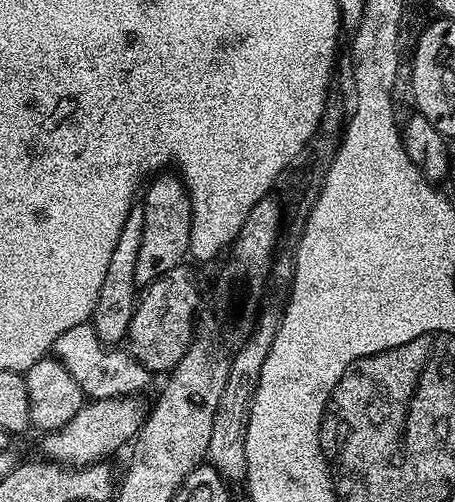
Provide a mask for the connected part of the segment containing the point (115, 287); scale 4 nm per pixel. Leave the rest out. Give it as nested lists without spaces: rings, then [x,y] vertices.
[[[134,204],[129,210],[127,220],[123,220],[123,232],[119,232],[119,241],[115,244],[115,252],[111,252],[111,261],[107,264],[107,272],[103,275],[103,284],[99,287],[99,300],[95,300],[92,324],[99,340],[113,348],[124,343],[129,336],[134,311],[138,309],[137,294],[139,288],[135,284],[135,263],[139,257],[139,247],[143,241],[144,205]]]

